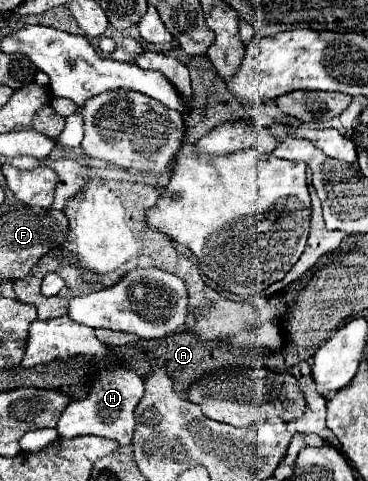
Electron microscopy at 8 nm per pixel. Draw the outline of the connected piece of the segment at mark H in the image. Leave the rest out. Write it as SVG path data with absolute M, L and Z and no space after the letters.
M105 366L93 380L89 388L89 398L71 402L57 424L57 432L61 438L77 438L77 436L103 436L119 442L119 446L131 444L131 436L135 430L135 406L143 396L143 380L125 366Z

